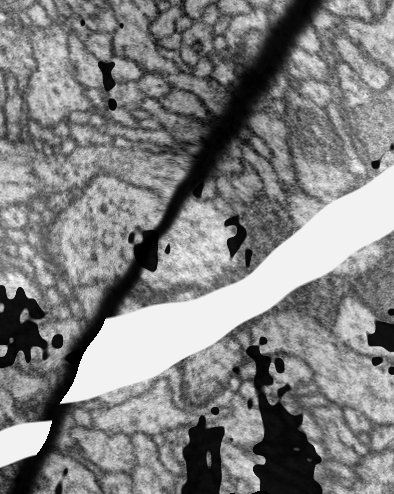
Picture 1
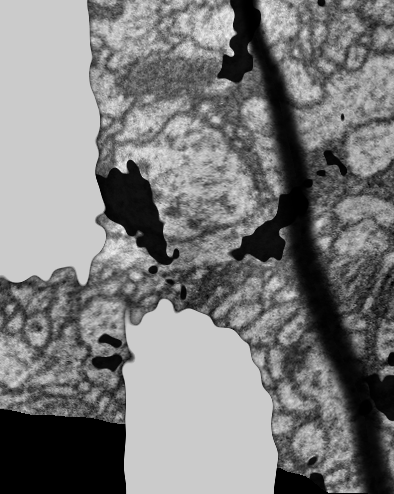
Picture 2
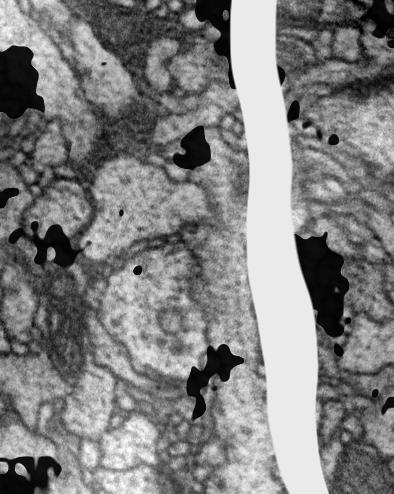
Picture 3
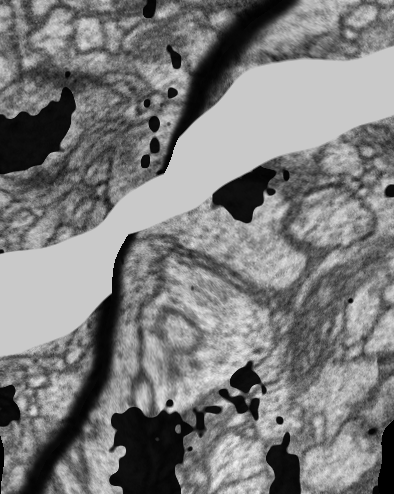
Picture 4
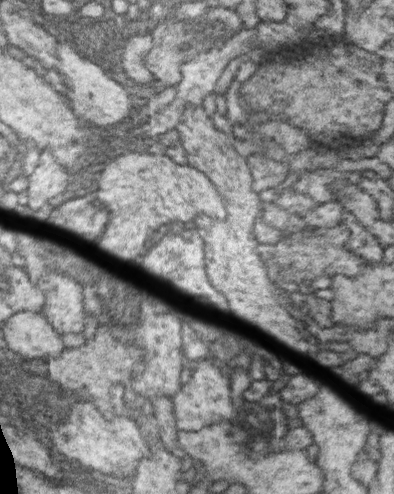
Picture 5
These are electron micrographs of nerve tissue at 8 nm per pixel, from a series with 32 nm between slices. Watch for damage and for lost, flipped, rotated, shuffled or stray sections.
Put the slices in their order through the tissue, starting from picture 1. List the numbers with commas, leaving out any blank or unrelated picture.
1, 2, 3, 4, 5

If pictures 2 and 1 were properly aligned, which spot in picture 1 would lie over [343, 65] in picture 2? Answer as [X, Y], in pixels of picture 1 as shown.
[341, 408]

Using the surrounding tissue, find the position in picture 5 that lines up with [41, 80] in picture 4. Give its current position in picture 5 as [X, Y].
[326, 46]

